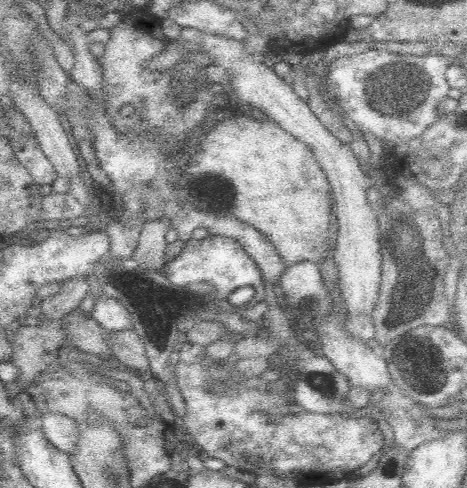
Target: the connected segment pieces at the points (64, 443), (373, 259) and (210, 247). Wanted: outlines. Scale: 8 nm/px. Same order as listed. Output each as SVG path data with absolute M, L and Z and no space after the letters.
M44 412L40 418L40 428L50 444L54 444L60 452L72 454L78 444L80 436L80 424L78 420L72 420L60 412Z
M200 34L198 46L202 54L210 58L212 66L220 66L228 72L230 84L236 98L244 104L264 112L270 120L274 120L286 134L290 134L294 140L304 144L314 156L316 162L326 172L326 178L330 182L336 206L336 222L338 222L338 236L334 236L334 248L332 248L332 262L338 268L338 290L342 296L342 306L348 308L348 312L356 312L358 316L372 316L372 310L376 308L378 294L380 294L380 280L382 280L382 256L380 256L380 228L376 212L368 206L368 188L370 182L366 174L360 168L360 160L350 150L350 144L338 142L312 114L308 102L294 94L290 80L280 80L274 74L274 68L268 68L262 64L260 56L252 56L244 50L244 44L234 38L226 36L214 36L214 34Z
M208 236L204 240L190 240L188 244L184 244L184 250L176 260L172 260L170 264L164 264L164 270L166 270L166 278L172 284L176 284L176 288L192 286L196 282L212 282L222 302L226 302L234 290L244 288L244 286L250 286L256 290L256 296L252 298L250 306L256 306L258 302L266 300L266 294L264 294L266 280L238 240L230 240L224 236Z

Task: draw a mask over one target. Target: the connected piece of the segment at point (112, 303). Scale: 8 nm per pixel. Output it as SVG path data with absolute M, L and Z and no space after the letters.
M100 294L94 300L90 316L108 332L120 332L132 328L132 314L130 310L116 298Z

